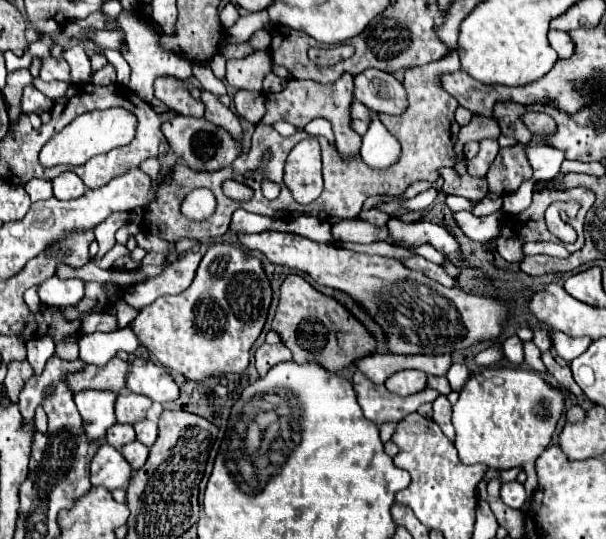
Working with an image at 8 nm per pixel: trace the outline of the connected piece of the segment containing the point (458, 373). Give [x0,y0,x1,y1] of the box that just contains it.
[448,363,470,391]

